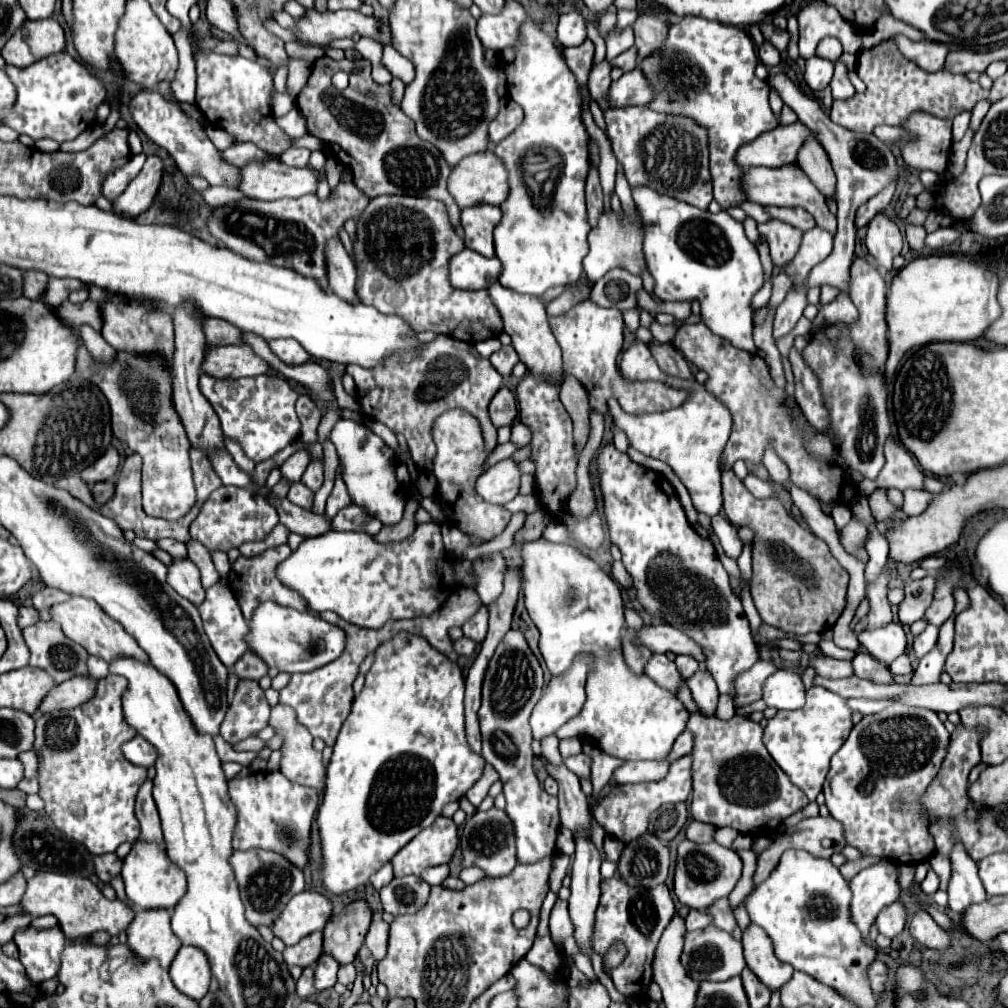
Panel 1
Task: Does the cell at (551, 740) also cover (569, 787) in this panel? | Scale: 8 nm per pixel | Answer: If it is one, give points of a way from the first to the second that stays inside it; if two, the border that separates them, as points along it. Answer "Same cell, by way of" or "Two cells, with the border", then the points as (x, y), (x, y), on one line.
Two cells, with the border (543, 760), (550, 762), (550, 764), (556, 767), (559, 767), (560, 764), (563, 763)

